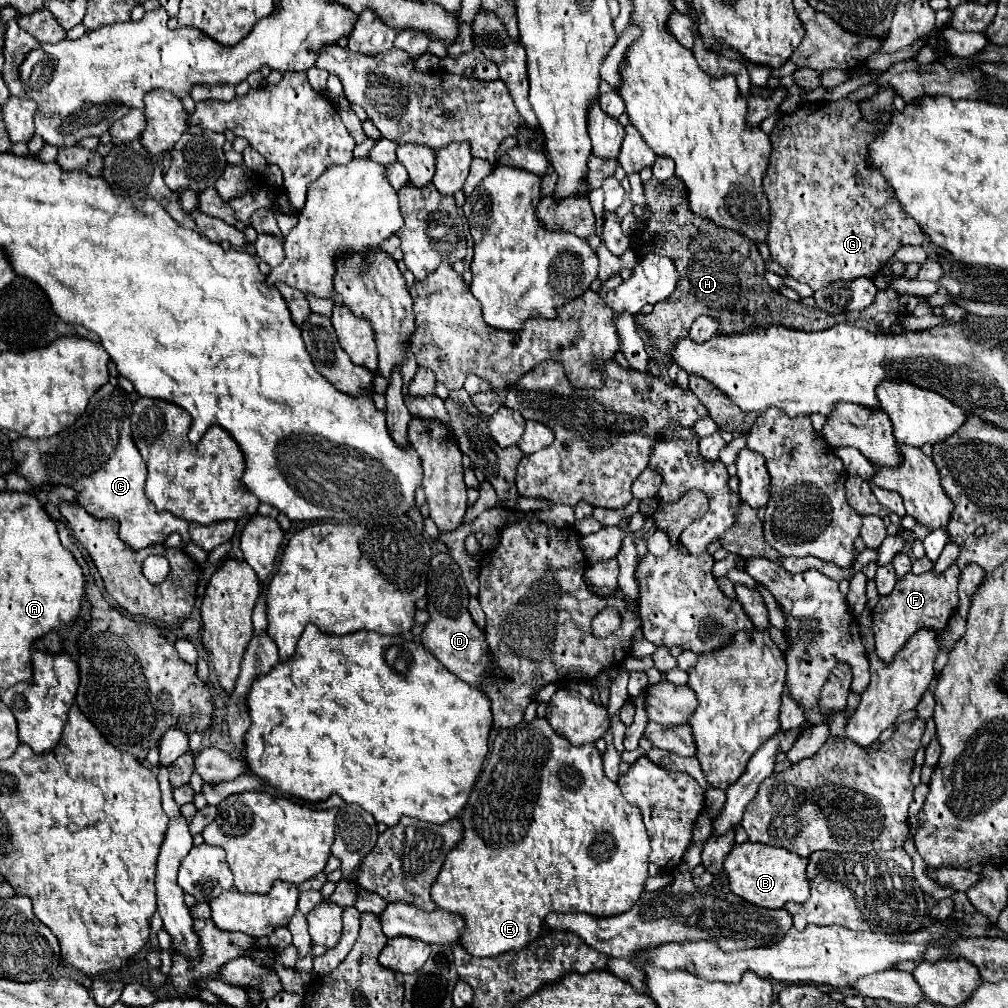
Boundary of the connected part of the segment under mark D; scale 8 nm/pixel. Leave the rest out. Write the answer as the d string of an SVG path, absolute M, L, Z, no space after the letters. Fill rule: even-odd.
M437 552L431 558L431 572L429 572L429 584L427 584L429 622L423 628L421 644L449 672L459 676L463 682L477 686L481 674L491 666L491 662L489 662L489 652L487 652L483 630L475 626L467 610L467 602L469 602L469 590L461 578L459 564L447 552Z

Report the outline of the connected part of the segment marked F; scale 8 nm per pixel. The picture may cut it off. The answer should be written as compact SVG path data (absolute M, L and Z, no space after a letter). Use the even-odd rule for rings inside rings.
M951 564L945 572L937 574L935 570L927 574L905 574L897 580L893 592L889 596L881 596L877 606L873 608L873 632L875 632L875 652L885 662L885 658L893 658L903 644L921 628L933 628L941 632L951 618L951 610L957 608L957 582L959 582L959 566Z

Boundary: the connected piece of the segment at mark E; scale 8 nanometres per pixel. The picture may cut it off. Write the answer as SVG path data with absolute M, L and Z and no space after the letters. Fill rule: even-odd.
M535 718L533 722L517 724L509 730L501 730L493 742L493 752L485 760L485 770L481 770L469 800L461 814L463 822L463 840L457 842L453 850L449 850L445 864L437 876L437 880L431 886L431 898L433 902L447 910L457 912L465 918L467 926L461 936L461 944L469 950L473 956L497 956L505 950L521 950L525 948L533 938L541 936L543 930L543 918L549 912L587 912L593 916L615 916L621 912L627 912L635 900L639 900L643 892L643 882L647 880L647 864L649 864L649 836L645 832L641 810L633 804L629 804L615 782L611 782L603 772L601 752L597 748L575 748L565 738L555 734L545 718Z

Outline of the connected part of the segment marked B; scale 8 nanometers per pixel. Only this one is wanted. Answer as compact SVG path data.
M745 842L745 844L735 844L725 858L725 874L729 880L729 890L743 900L763 906L763 908L783 908L787 902L805 902L809 898L809 882L805 876L805 866L807 860L799 858L797 854L785 850L785 848L775 848L775 846L765 846L759 842Z

